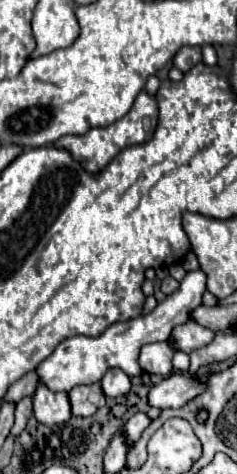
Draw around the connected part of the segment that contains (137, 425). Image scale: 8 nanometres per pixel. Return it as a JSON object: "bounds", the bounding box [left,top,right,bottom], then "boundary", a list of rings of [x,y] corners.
{"bounds":[120,413,150,445],"boundary":[[[136,413],[126,425],[120,427],[120,431],[124,431],[124,433],[128,435],[128,443],[132,445],[132,443],[136,443],[136,441],[140,439],[142,431],[144,431],[148,425],[150,425],[150,417],[148,417],[146,413]]]}

